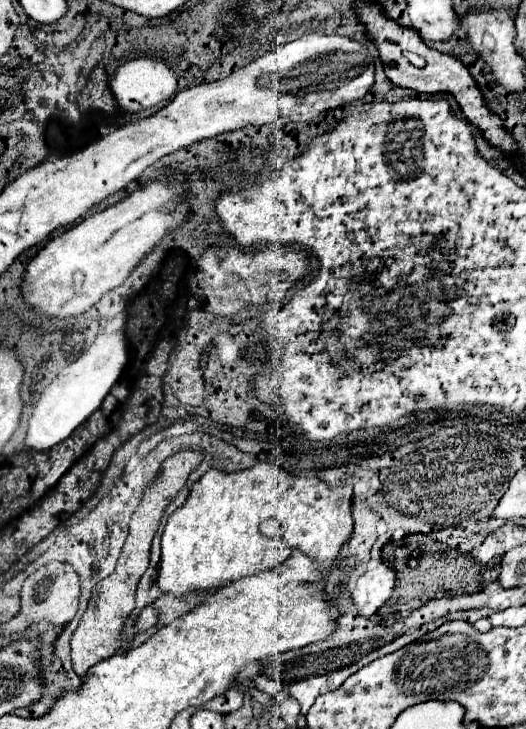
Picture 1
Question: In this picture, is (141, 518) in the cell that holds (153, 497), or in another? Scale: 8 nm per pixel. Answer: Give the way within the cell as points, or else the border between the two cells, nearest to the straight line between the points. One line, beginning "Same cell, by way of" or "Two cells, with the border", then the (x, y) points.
Same cell, by way of (148, 509)

